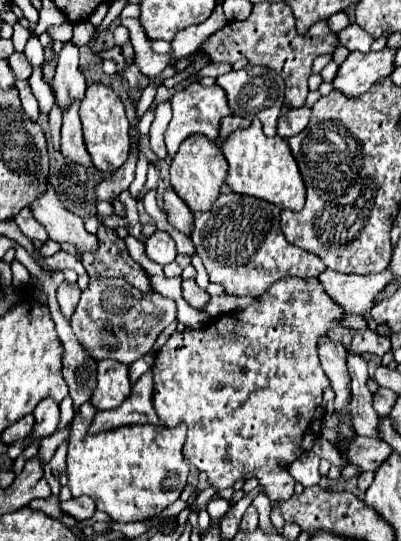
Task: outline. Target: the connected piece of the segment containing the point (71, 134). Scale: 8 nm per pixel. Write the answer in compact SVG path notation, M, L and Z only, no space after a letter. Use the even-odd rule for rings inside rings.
M72 101L68 105L68 109L64 111L64 123L62 123L62 151L68 159L84 165L84 167L90 167L92 161L88 157L88 151L86 151L86 145L84 145L84 137L82 137L82 129L80 129L80 115L78 115L78 109L80 109L80 101Z

